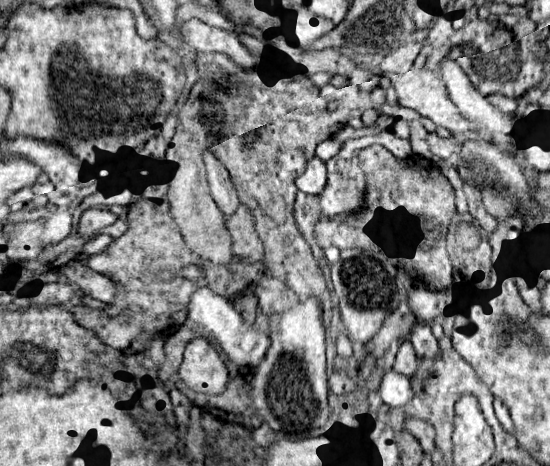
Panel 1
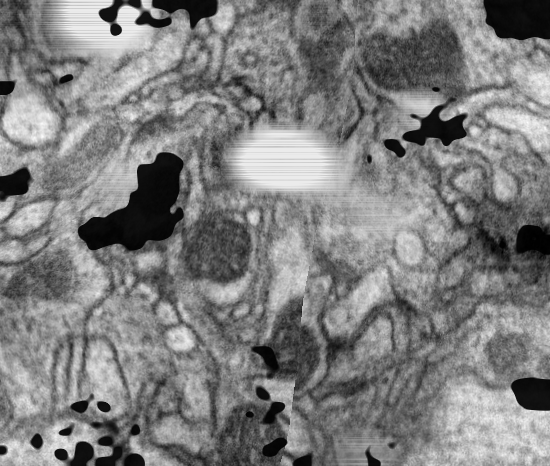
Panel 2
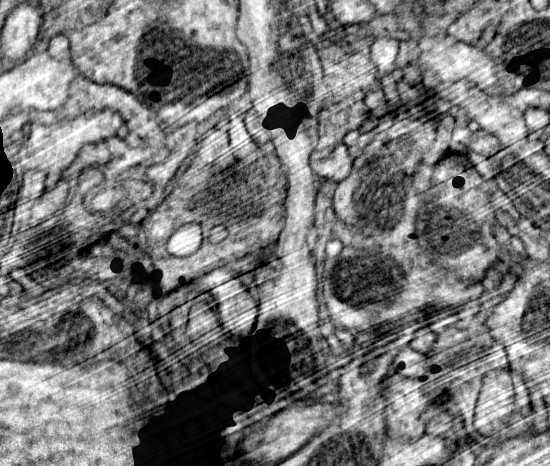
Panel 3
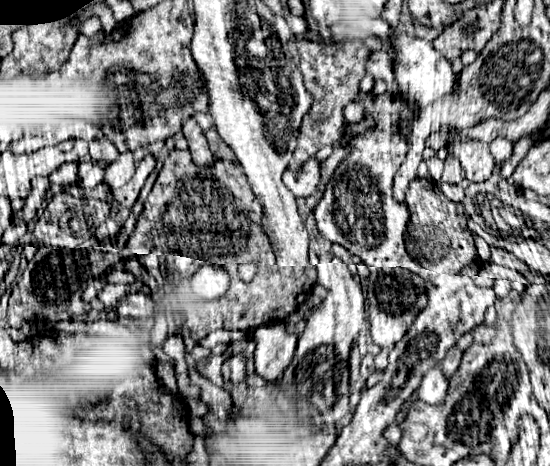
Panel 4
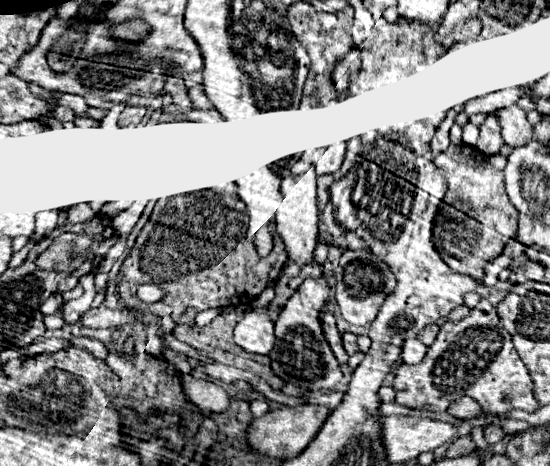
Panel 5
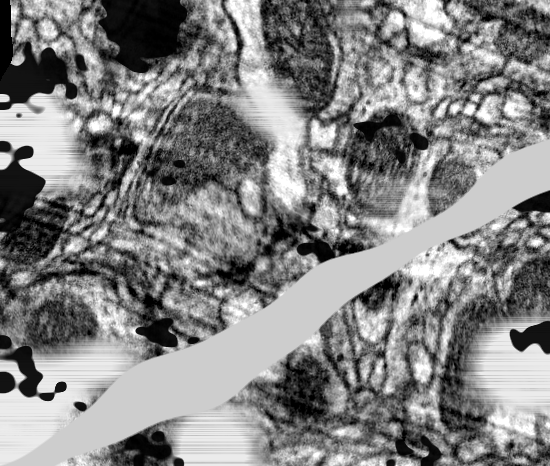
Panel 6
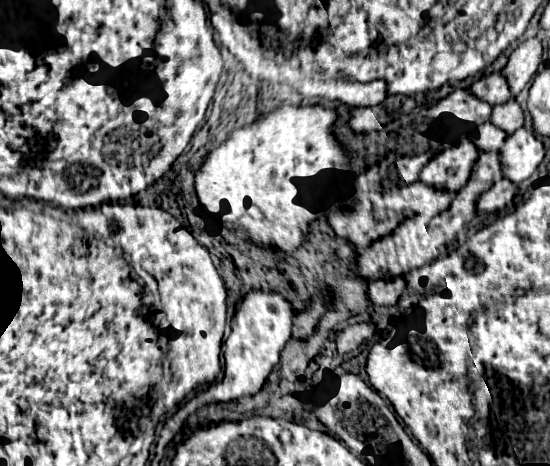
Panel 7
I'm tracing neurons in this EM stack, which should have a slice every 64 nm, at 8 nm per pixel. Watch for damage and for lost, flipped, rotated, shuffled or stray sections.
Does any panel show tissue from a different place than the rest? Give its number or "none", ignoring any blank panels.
7

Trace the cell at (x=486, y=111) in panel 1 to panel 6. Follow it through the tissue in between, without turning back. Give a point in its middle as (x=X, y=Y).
(x=428, y=23)

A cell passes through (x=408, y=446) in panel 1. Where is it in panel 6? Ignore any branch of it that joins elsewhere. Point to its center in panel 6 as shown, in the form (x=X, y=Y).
(x=475, y=448)

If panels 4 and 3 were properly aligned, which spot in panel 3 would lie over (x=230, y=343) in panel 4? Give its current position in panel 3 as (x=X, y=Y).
(x=195, y=295)

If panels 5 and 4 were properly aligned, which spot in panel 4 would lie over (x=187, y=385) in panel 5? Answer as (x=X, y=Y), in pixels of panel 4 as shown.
(x=196, y=422)

